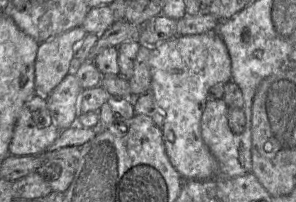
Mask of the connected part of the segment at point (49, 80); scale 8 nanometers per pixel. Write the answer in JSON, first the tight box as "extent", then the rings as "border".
{"extent":[34,27,86,100],"border":[[[76,27],[38,45],[34,66],[37,96],[46,100],[64,77],[73,71],[76,50],[86,35],[82,27]]]}

